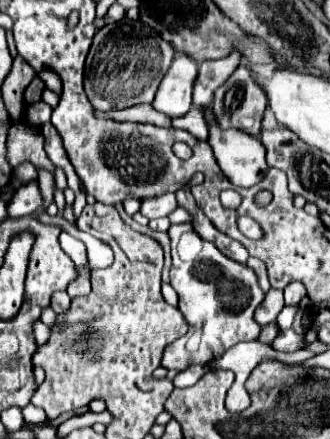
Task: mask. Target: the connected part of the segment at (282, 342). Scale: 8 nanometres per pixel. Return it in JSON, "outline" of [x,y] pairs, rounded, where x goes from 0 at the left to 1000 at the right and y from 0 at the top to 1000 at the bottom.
{"outline":[[[885,747],[842,756],[842,765],[836,765],[830,779],[824,779],[824,793],[830,793],[830,797],[848,797],[848,802],[897,802],[897,797],[915,797],[915,793],[927,793],[927,788],[933,788],[933,784],[927,784],[921,761],[891,756]]]}

